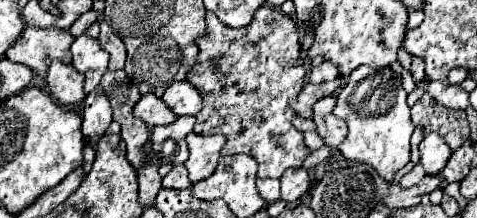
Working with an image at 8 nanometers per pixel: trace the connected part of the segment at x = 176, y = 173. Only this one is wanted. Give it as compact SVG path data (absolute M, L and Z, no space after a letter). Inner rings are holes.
M184 165L172 167L172 171L164 177L164 187L172 187L172 189L188 189L188 187L192 187L186 167Z

